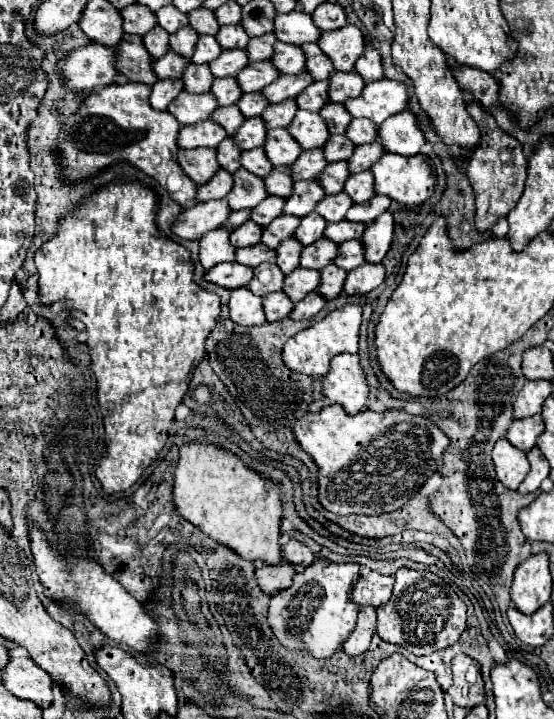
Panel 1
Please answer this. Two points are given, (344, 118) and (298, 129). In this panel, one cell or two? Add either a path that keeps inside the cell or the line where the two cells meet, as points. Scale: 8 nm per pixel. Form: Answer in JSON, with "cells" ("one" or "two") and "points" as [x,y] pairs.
{"cells":"two","points":[[318,113],[322,117],[323,123],[326,123],[327,131],[331,135]]}

